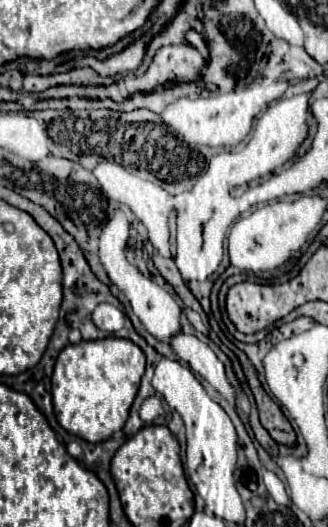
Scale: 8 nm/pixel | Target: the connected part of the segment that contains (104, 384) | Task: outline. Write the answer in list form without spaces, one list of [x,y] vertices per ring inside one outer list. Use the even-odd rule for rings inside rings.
[[[105,337],[67,345],[59,353],[51,377],[53,411],[59,425],[71,435],[89,443],[109,439],[113,433],[123,429],[143,373],[145,355],[129,339]]]

